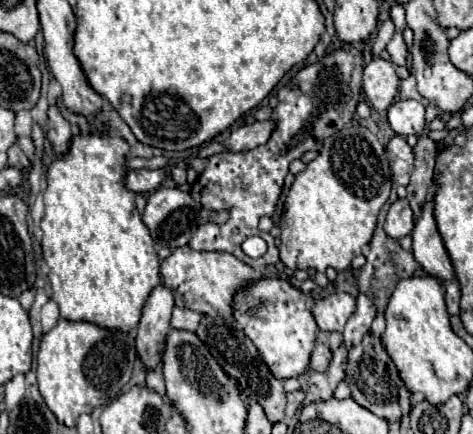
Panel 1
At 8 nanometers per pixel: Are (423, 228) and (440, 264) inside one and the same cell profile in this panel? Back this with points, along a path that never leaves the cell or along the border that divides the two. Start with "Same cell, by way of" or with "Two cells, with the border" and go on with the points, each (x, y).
Same cell, by way of (425, 250)

